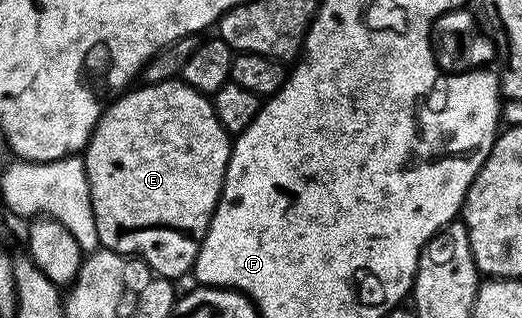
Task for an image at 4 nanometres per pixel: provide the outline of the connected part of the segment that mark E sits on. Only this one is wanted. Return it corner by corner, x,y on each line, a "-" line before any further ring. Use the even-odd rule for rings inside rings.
182,80
149,82
138,86
121,93
119,97
105,105
104,114
93,128
90,140
82,151
86,176
88,177
88,187
90,188
90,200
94,208
94,220
98,224
98,236
103,249
117,250
120,254
135,256
147,262
148,267
155,270
161,278
177,280
176,278
182,277
187,270
189,273
196,265
200,245
206,236
212,214
216,210
220,193
224,187
226,168
232,155
232,142
230,141
230,135
224,131
218,116
214,112
212,99
209,95
198,93
197,90
190,88

